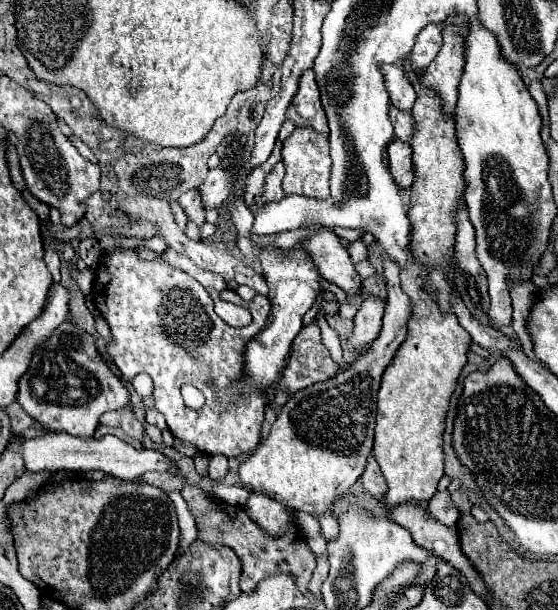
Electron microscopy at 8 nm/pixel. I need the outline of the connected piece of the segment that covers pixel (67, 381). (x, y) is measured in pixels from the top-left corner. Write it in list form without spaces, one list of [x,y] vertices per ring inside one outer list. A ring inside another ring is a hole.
[[[65,321],[47,341],[35,347],[29,369],[19,377],[17,401],[43,429],[55,433],[73,431],[75,437],[93,437],[103,413],[129,407],[129,391],[101,361],[95,339]]]

